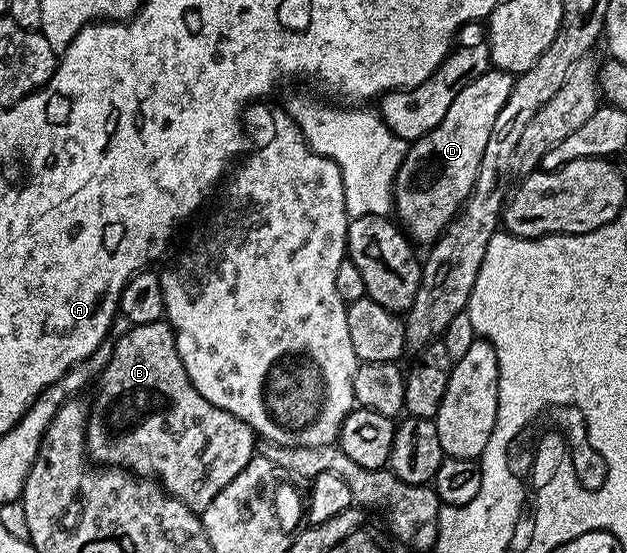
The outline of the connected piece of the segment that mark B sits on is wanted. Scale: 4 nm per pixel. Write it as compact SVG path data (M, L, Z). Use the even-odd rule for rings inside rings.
M163 319L156 323L130 325L117 340L114 350L110 353L110 362L102 369L102 378L98 381L94 402L91 400L88 405L86 418L87 454L91 462L97 463L99 466L117 467L137 476L148 477L157 481L166 492L171 493L176 499L180 499L191 511L201 514L202 510L208 507L208 503L212 503L212 499L216 499L218 492L224 487L228 487L228 483L232 483L232 479L236 479L236 475L240 475L240 471L244 471L244 467L248 467L248 463L256 455L256 434L254 430L248 427L248 423L244 423L240 419L236 419L236 415L208 403L208 399L204 399L204 395L200 395L200 391L196 391L196 387L192 387L192 379L188 379L188 371L184 371L180 351L176 351L174 329L170 326L169 321Z

